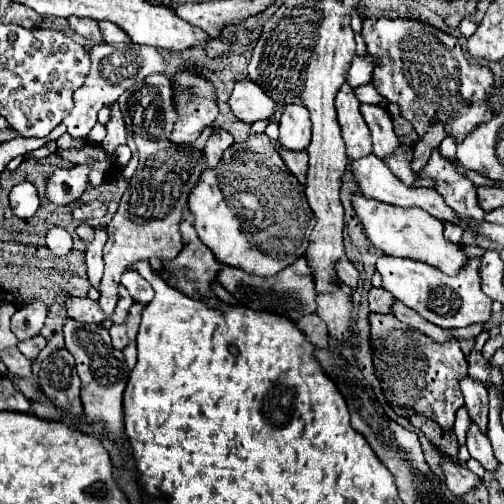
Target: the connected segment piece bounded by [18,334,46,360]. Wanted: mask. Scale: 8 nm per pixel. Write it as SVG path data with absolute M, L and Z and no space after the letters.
M36 334L36 336L28 338L28 340L18 342L18 350L20 350L24 356L28 356L28 358L32 360L32 358L44 348L44 344L46 344L46 338L40 336L40 334Z

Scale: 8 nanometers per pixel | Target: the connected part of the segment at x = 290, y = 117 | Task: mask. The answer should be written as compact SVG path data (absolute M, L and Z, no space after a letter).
M286 104L284 114L280 118L280 138L278 142L288 150L306 150L310 144L312 122L308 108L298 104Z

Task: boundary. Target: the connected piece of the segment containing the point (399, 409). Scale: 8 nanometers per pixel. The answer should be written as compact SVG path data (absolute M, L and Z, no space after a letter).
M370 314L370 326L376 376L394 412L406 418L412 416L414 412L420 412L438 422L442 428L452 430L454 414L464 404L458 380L468 370L466 356L462 354L458 342L456 340L444 344L432 342L422 332L402 324L396 316Z

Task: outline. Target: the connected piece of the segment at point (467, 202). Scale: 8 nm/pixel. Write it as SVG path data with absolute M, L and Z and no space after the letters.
M434 148L428 164L418 172L418 176L434 180L434 190L444 198L448 206L458 212L458 216L484 220L486 212L482 212L478 204L476 186L462 174L458 160L448 160L440 154L438 148Z

